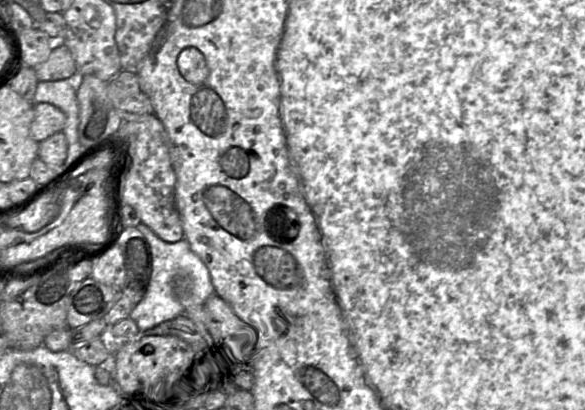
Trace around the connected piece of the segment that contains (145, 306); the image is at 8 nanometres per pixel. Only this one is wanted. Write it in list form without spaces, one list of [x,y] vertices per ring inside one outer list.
[[[142,222],[137,228],[148,241],[152,254],[152,273],[148,290],[144,298],[134,306],[130,314],[130,318],[136,322],[139,330],[144,332],[184,314],[185,308],[172,289],[174,277],[191,279],[192,296],[195,304],[204,305],[207,299],[216,294],[216,292],[208,268],[193,252],[185,238],[178,242],[169,243],[159,238],[150,227]]]

